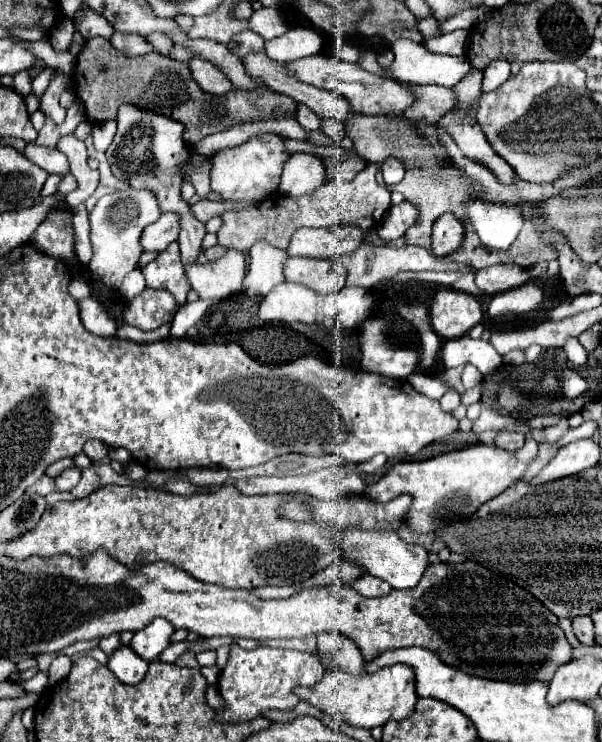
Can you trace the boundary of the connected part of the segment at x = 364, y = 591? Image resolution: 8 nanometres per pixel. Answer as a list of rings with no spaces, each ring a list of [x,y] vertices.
[[[364,573],[364,577],[358,577],[352,587],[364,597],[376,597],[376,595],[384,595],[384,593],[392,591],[392,587],[386,581],[380,581],[376,577],[368,577],[368,573]]]

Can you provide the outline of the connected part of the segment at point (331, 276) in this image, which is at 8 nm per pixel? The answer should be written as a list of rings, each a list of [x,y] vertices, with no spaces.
[[[288,257],[284,277],[290,283],[302,283],[320,295],[332,295],[346,285],[346,267],[334,259]]]

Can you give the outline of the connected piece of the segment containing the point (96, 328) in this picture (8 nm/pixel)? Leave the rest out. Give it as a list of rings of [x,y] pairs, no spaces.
[[[90,295],[82,301],[78,301],[78,307],[80,307],[80,319],[82,319],[82,325],[94,333],[94,335],[100,335],[100,337],[114,337],[117,332],[117,324],[113,319],[110,319],[109,315],[102,309],[100,301]]]

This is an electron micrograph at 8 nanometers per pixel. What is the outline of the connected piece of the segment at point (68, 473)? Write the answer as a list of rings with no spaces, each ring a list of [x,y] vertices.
[[[70,467],[56,477],[56,489],[58,491],[70,491],[72,487],[76,487],[80,477],[82,477],[82,471],[78,467]]]

